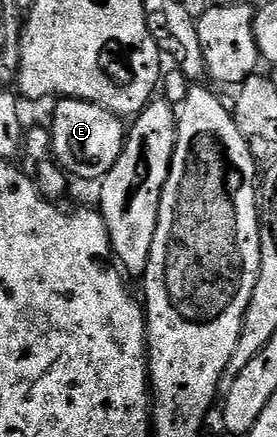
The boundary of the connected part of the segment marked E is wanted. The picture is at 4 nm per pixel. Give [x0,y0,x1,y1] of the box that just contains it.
[50,99,126,182]

